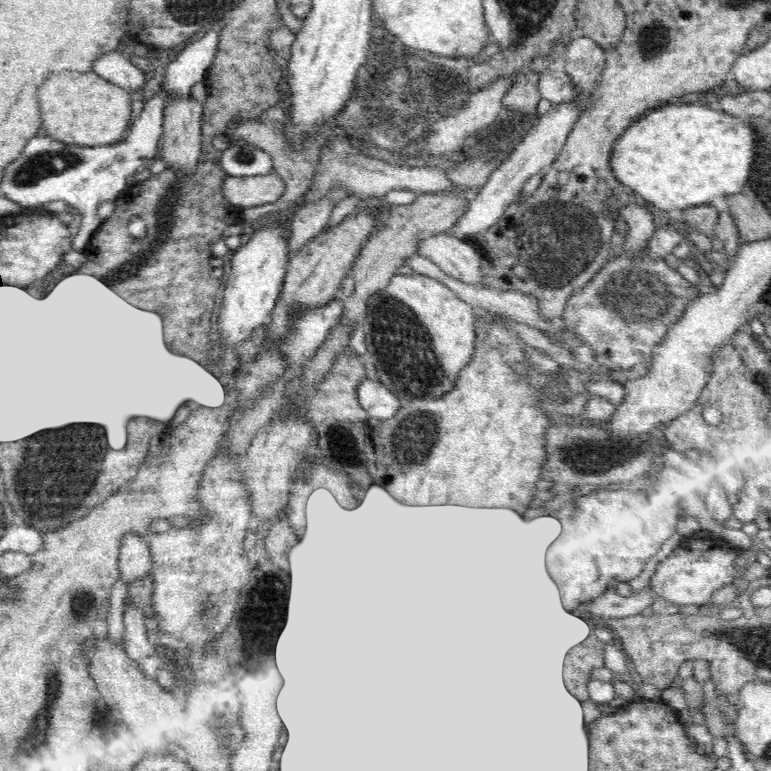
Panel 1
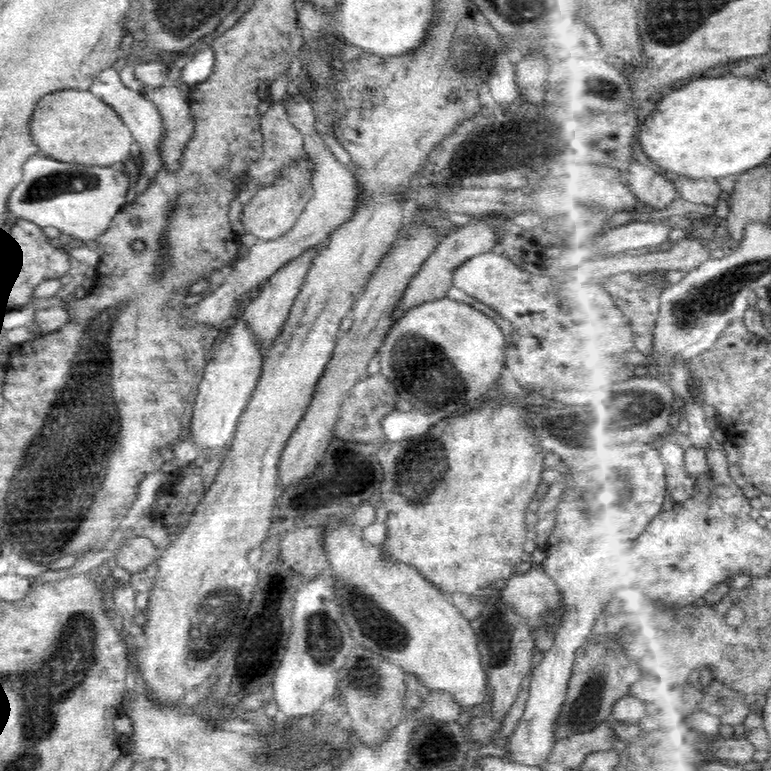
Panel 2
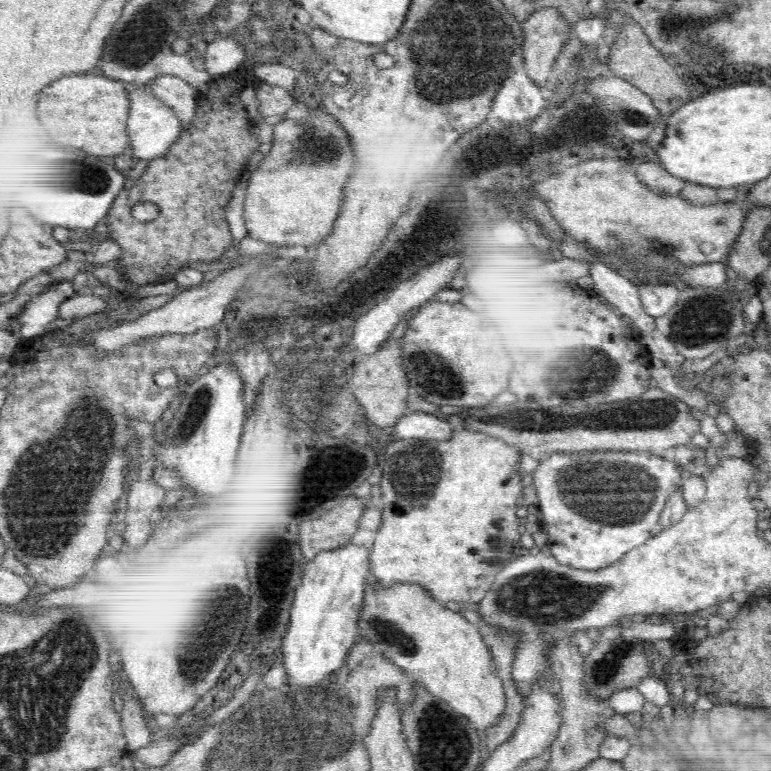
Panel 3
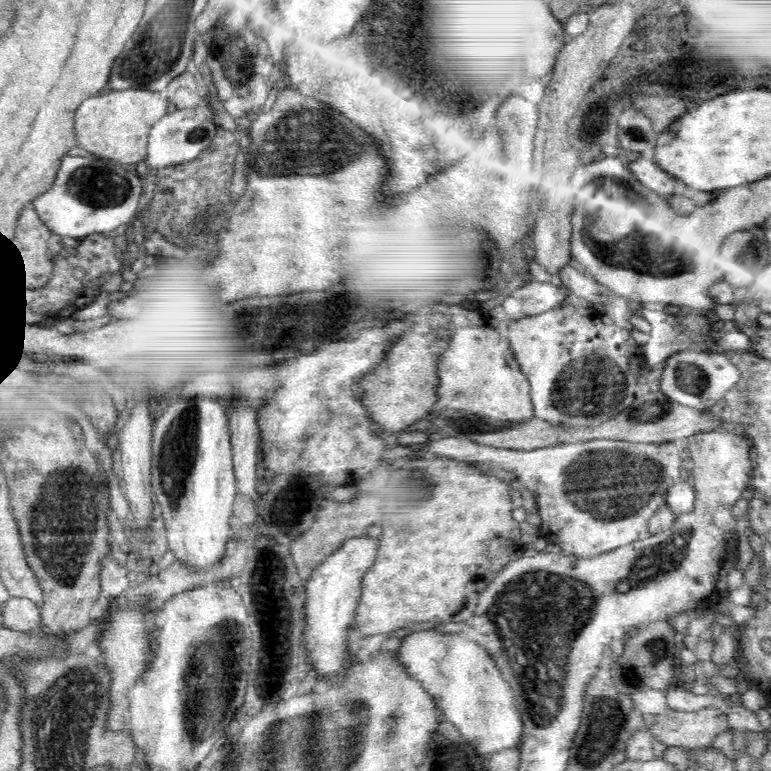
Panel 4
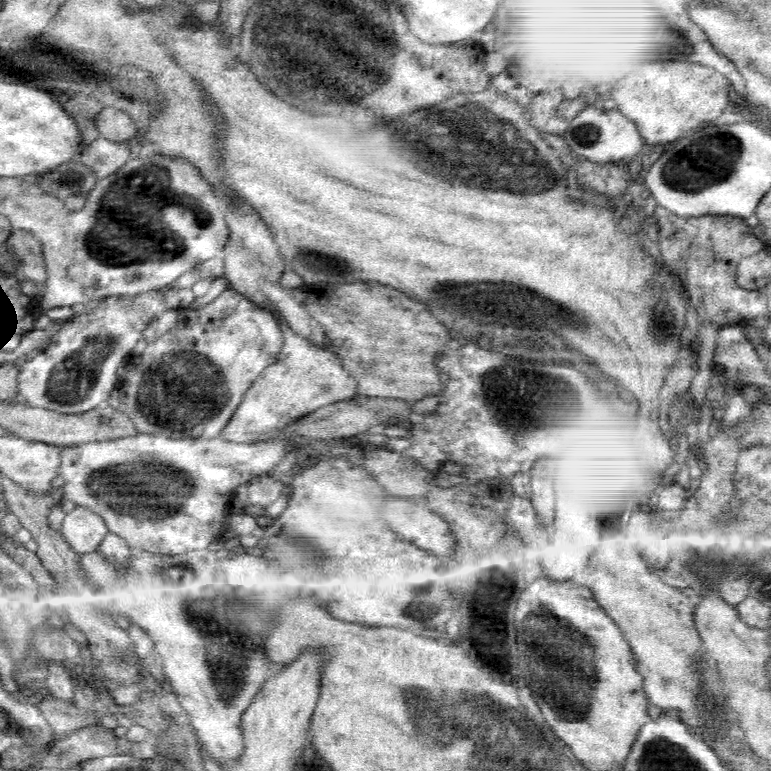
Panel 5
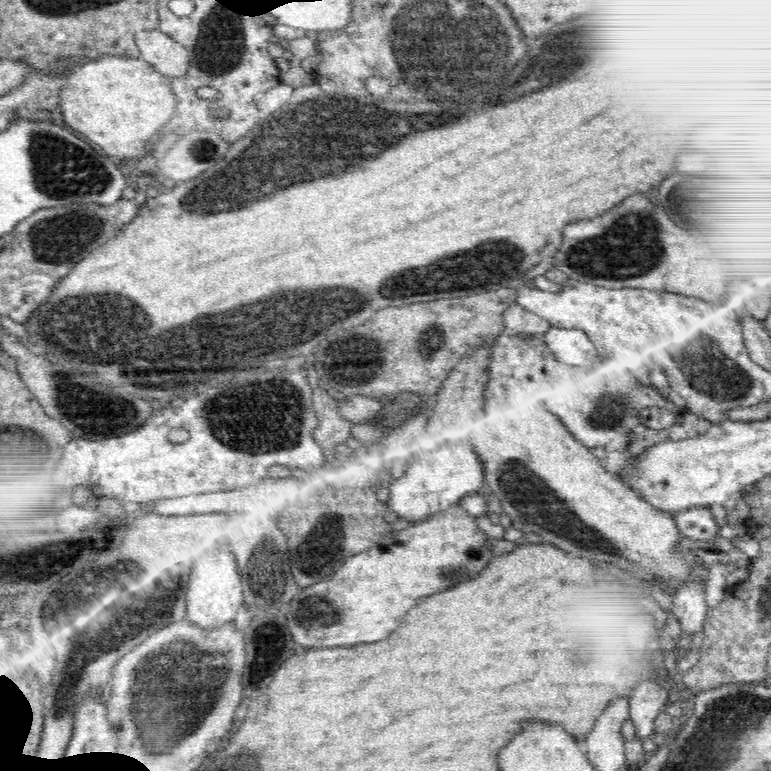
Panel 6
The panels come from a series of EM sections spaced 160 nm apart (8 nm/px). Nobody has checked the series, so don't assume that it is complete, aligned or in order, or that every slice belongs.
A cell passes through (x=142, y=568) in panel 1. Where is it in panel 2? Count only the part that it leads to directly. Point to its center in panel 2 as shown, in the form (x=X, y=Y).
(x=138, y=554)

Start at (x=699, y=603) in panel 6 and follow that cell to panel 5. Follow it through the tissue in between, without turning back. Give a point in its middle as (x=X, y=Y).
(x=81, y=530)

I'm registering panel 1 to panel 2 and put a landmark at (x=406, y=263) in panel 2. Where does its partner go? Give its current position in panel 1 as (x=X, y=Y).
(x=401, y=246)

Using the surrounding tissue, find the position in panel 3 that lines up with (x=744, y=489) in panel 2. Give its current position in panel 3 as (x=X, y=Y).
(x=746, y=499)

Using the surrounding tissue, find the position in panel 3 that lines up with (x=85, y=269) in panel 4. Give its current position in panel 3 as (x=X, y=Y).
(x=71, y=270)

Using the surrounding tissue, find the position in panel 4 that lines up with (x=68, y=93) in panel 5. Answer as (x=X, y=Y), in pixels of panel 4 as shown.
(x=694, y=105)

